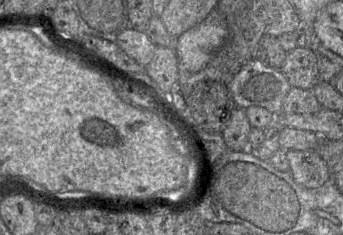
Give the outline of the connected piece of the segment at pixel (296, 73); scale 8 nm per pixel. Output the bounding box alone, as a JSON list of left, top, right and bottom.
[280,46,321,89]

